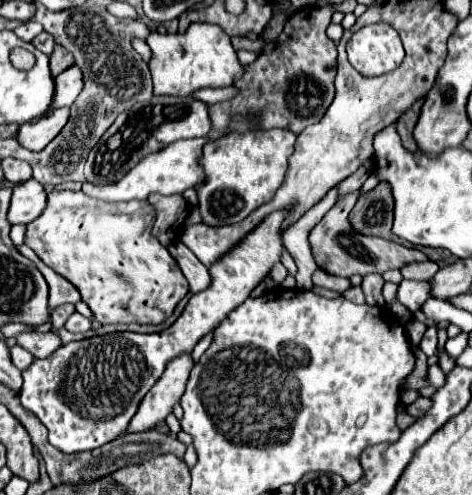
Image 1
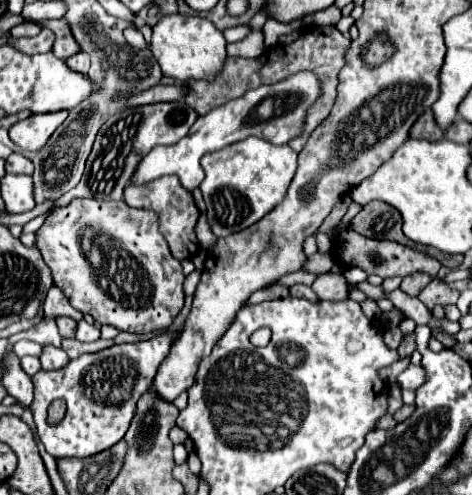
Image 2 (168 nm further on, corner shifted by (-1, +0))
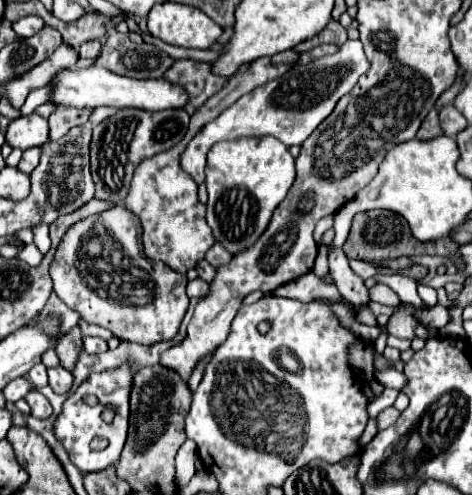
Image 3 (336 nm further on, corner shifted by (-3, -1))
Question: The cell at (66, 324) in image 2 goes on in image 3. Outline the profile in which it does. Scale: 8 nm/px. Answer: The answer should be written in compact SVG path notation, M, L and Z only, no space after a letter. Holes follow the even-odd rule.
M73 327L69 333L65 333L63 339L59 339L59 343L55 345L57 357L61 359L63 367L65 367L69 373L73 373L81 349L83 349L83 333L81 333L79 327Z

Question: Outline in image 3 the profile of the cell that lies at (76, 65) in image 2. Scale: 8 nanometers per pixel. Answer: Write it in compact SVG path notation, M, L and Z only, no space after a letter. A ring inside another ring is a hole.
M91 39L91 41L85 41L81 47L79 47L79 57L95 57L99 53L99 39Z

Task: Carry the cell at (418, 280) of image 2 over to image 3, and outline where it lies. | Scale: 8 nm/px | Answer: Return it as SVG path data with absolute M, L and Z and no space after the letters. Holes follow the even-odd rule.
M407 305L405 309L397 311L391 319L389 319L389 335L395 335L399 339L413 339L415 337L415 319L413 319L413 307Z

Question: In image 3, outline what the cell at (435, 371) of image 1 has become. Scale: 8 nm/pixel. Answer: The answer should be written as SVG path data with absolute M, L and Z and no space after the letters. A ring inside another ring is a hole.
M375 369L373 375L385 387L393 387L393 389L401 389L403 387L403 373L399 373L395 369L381 369L381 371Z

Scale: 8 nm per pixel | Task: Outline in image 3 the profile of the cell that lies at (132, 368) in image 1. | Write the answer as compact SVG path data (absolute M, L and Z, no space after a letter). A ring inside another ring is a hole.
M123 367L123 371L105 371L103 375L91 373L87 383L81 383L81 387L73 395L67 397L67 401L63 405L63 413L55 421L55 435L61 439L67 453L71 455L71 461L81 471L85 471L85 473L103 471L119 461L119 455L123 451L125 437L127 437L127 421L129 421L127 395L131 391L131 379L133 379L133 375L131 375L131 371L127 371L127 367ZM105 409L115 411L115 417L111 423L105 423L101 419L101 413ZM93 437L105 437L109 441L109 445L103 451L93 451L89 447Z

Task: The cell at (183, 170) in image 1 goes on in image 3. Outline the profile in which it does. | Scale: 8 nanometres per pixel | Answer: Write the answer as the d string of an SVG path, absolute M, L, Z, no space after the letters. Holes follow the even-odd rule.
M347 41L345 45L339 47L337 53L315 59L307 63L305 67L297 65L289 73L255 87L251 93L243 95L237 99L227 111L223 111L217 119L207 123L199 135L189 143L187 151L183 153L181 167L195 179L195 183L205 181L205 155L211 149L213 143L217 141L227 141L227 139L237 139L237 137L263 137L271 135L285 143L287 147L291 145L301 145L315 129L317 125L331 115L335 109L337 101L347 95L359 81L359 77L369 69L369 61L363 53L363 45L359 41ZM283 85L289 85L289 95Z

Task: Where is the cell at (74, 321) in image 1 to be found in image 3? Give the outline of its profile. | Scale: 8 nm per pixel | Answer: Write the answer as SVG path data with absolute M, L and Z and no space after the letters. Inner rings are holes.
M85 337L83 339L83 349L87 353L103 353L103 351L107 351L107 343L99 337Z

